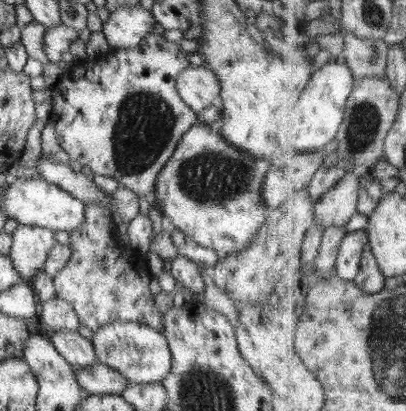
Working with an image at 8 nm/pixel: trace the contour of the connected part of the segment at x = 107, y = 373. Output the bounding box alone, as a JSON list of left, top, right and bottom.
[76,363,128,395]

